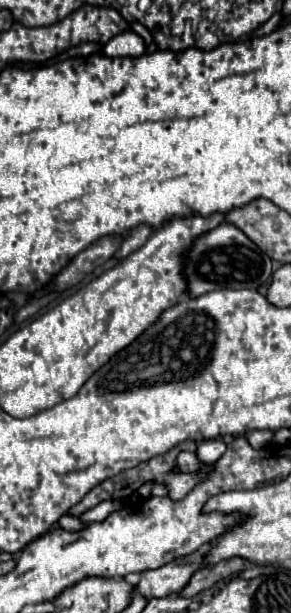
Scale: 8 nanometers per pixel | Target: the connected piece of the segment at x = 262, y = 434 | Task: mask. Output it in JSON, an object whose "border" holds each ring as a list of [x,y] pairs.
{"border":[[[252,431],[248,433],[248,443],[254,449],[262,449],[264,443],[268,443],[272,437],[274,437],[274,431]]]}

